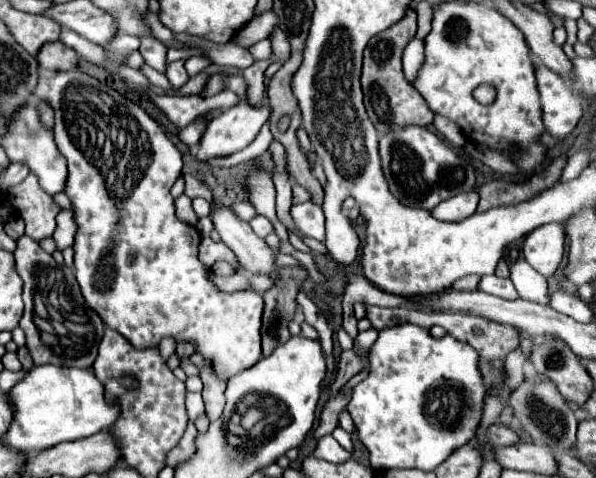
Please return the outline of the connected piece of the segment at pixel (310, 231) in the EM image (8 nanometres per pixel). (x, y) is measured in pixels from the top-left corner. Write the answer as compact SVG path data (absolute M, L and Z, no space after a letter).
M312 201L292 207L292 219L298 231L310 239L324 241L324 211Z

